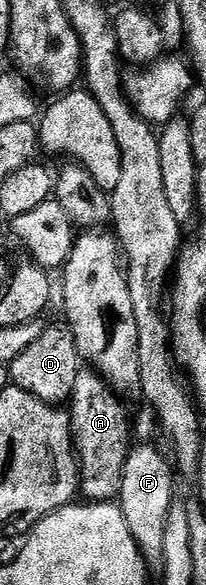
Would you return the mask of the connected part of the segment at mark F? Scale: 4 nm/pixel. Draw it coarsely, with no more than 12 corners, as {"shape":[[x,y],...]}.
{"shape":[[149,443],[123,465],[119,506],[154,569],[163,565],[175,467]]}

